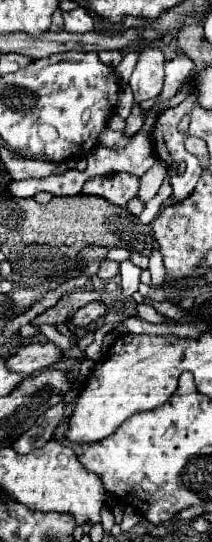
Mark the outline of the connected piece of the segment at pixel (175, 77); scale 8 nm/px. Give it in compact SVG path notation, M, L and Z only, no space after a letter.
M177 55L175 59L165 61L165 85L163 85L163 91L161 91L157 101L171 99L173 93L179 89L181 79L187 75L187 71L191 67L195 67L195 65L193 65L193 59L187 55Z

